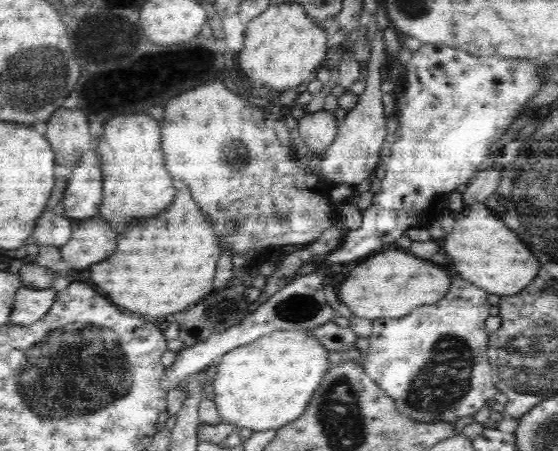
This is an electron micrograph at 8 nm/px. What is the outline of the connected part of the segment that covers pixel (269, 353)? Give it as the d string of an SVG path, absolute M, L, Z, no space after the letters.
M274 331L220 358L213 392L218 414L238 429L278 430L298 420L329 371L328 349L310 332Z

